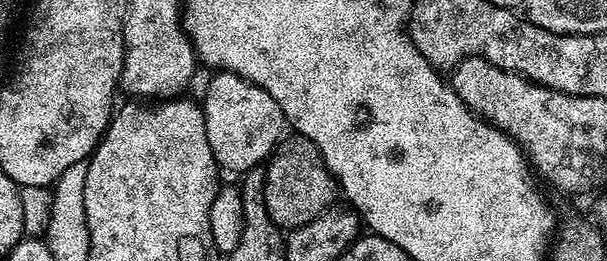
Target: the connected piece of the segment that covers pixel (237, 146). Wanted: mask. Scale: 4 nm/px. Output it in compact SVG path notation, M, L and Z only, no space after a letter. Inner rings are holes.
M218 71L207 89L203 101L205 113L205 125L207 126L207 142L213 151L213 157L217 160L222 169L236 174L244 174L251 168L264 165L275 149L282 143L287 132L287 121L279 102L267 94L257 84L237 76L233 72Z

